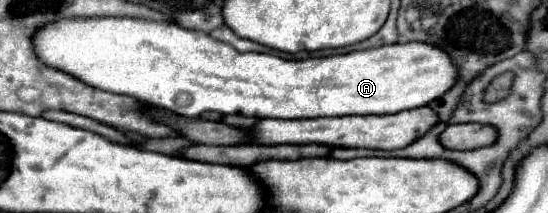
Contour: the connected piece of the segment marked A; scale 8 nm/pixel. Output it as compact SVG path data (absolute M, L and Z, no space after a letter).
M85 17L85 19L55 21L53 25L41 25L41 29L37 29L37 35L33 35L33 51L37 53L37 59L43 65L49 65L53 69L61 69L65 73L73 71L71 73L73 77L81 79L87 85L93 85L95 89L129 95L129 97L133 97L133 99L137 99L141 103L147 103L151 107L163 107L167 111L181 113L185 117L199 117L203 111L214 111L224 115L238 113L258 119L313 119L313 117L341 117L341 115L389 115L389 113L399 113L399 111L405 111L405 109L415 109L415 107L429 105L431 101L441 97L441 93L451 89L453 83L457 81L457 69L455 69L453 61L449 59L449 55L445 51L437 49L435 45L427 45L427 43L395 43L395 45L385 45L385 47L367 49L367 51L353 51L353 53L347 53L347 55L309 57L309 59L295 61L295 59L281 59L281 57L269 55L269 53L239 53L235 47L213 39L209 33L197 33L197 31L191 31L191 29L183 29L177 23L169 23L169 21L149 21L149 19L133 19L133 17L129 17L129 19L121 19L121 17Z

